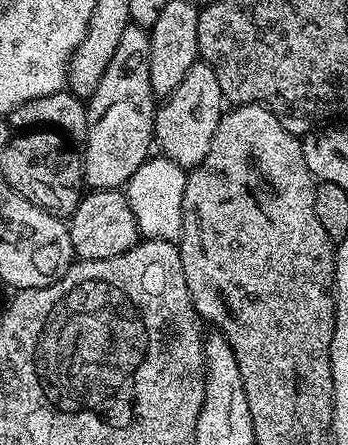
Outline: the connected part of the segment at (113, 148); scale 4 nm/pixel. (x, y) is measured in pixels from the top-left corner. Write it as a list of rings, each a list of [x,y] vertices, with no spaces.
[[[130,21],[119,37],[119,46],[95,93],[88,96],[87,133],[83,140],[83,183],[86,188],[112,191],[126,186],[145,160],[150,158],[149,146],[154,146],[153,117],[155,96],[151,89],[151,45],[149,32]]]

